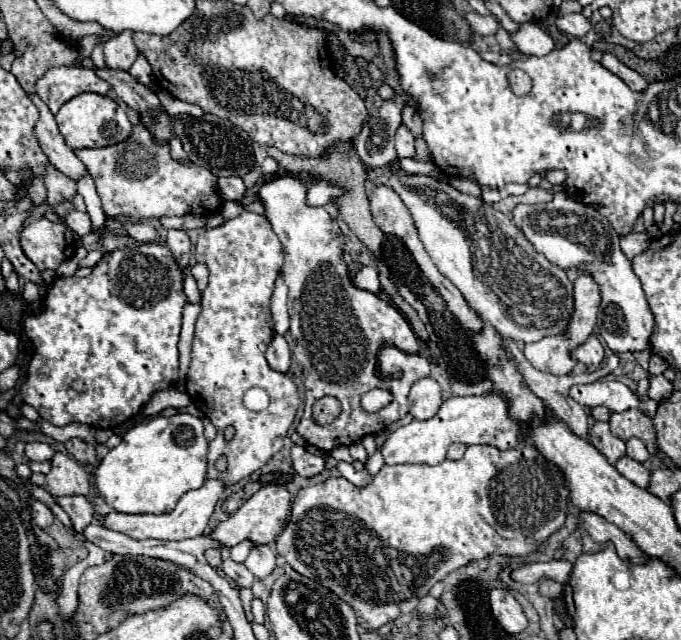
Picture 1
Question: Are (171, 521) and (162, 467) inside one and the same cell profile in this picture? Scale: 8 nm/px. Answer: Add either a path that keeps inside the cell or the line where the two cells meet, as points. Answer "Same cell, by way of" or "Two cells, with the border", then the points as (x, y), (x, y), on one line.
Two cells, with the border (115, 511), (122, 514), (155, 515), (171, 512), (176, 507), (178, 500), (186, 492), (201, 488), (207, 478)

